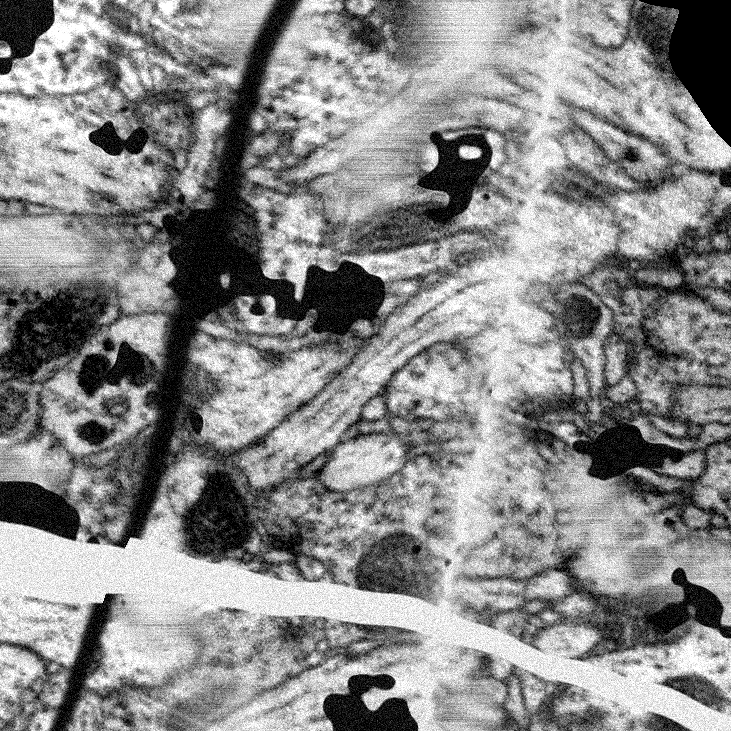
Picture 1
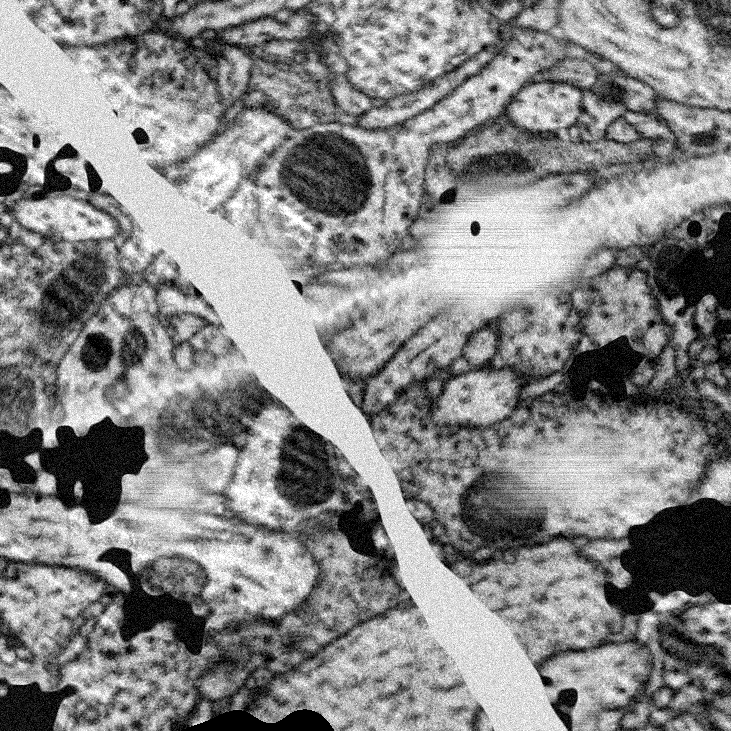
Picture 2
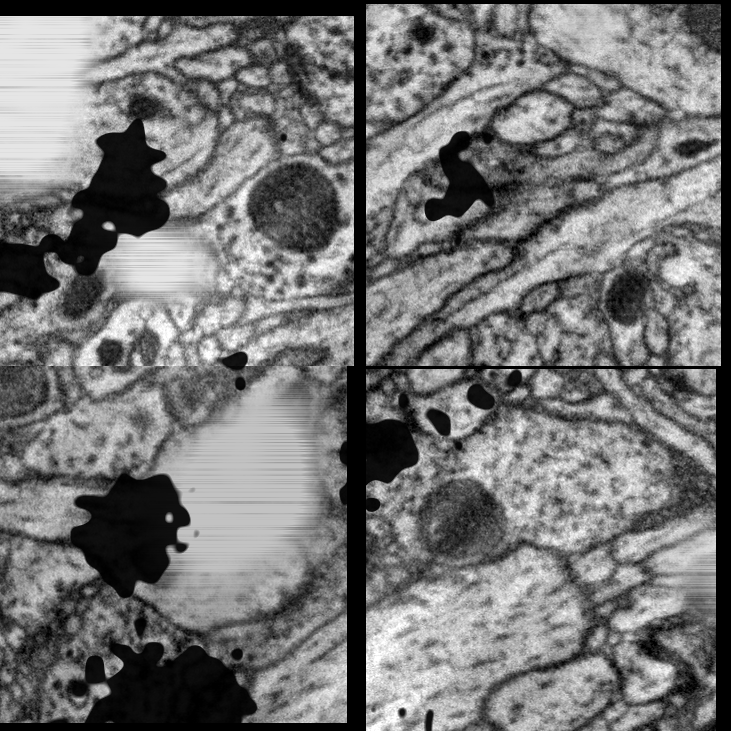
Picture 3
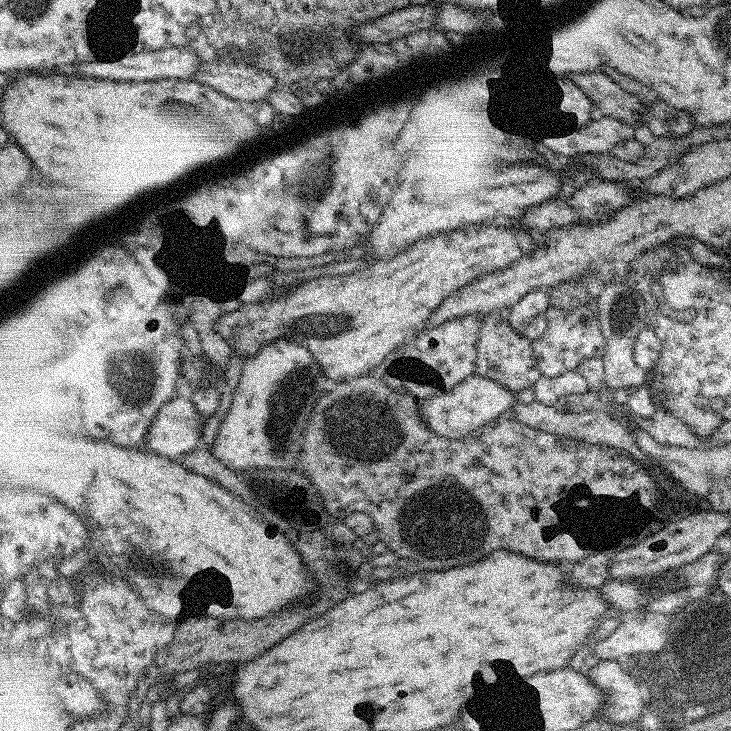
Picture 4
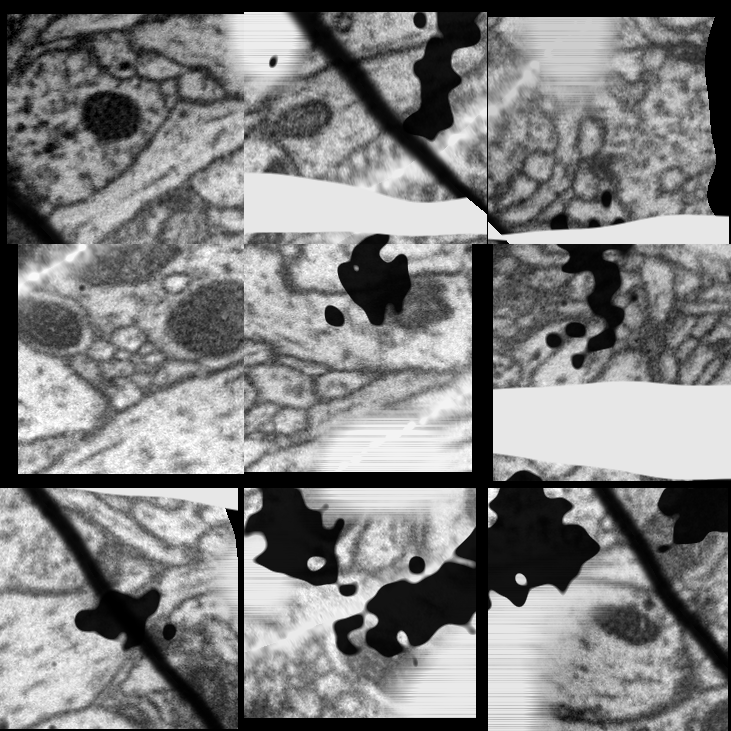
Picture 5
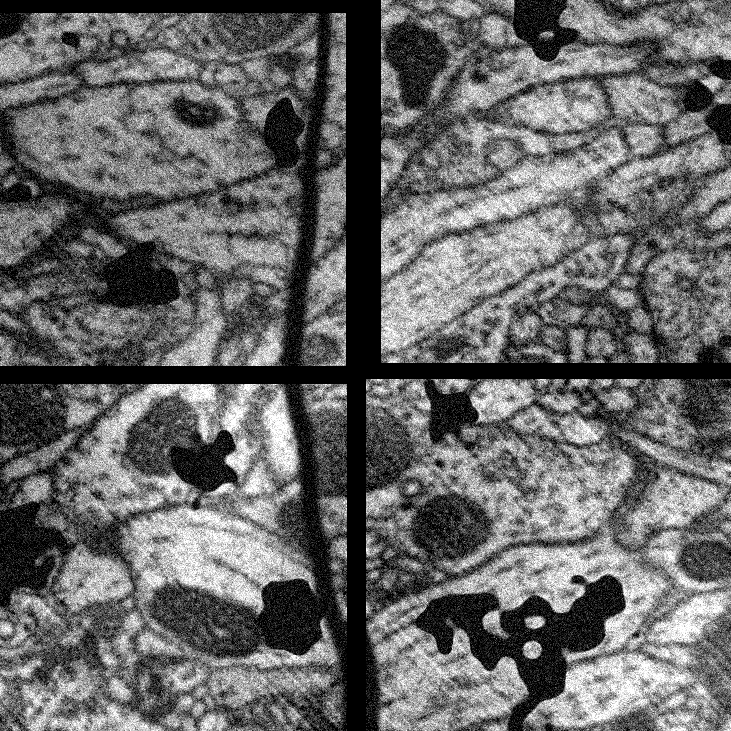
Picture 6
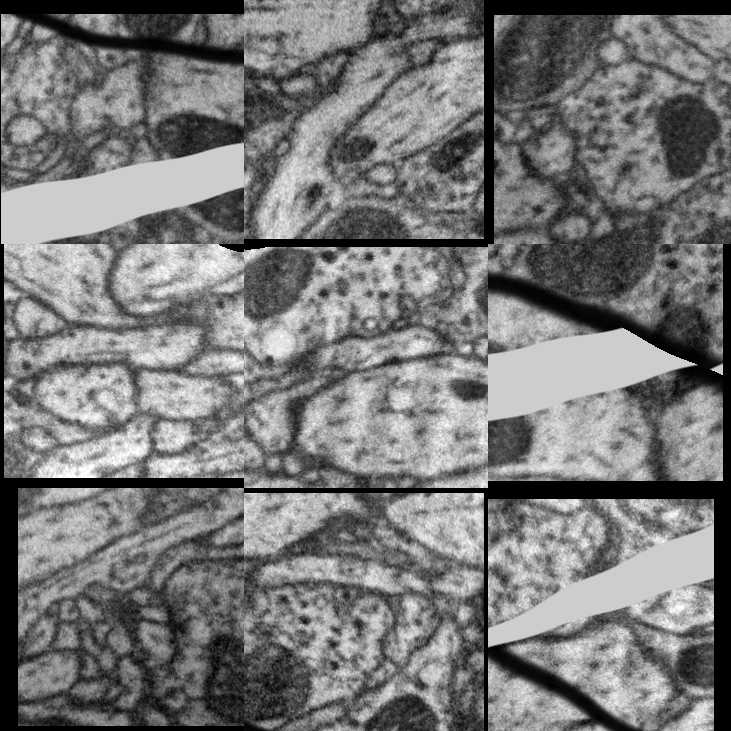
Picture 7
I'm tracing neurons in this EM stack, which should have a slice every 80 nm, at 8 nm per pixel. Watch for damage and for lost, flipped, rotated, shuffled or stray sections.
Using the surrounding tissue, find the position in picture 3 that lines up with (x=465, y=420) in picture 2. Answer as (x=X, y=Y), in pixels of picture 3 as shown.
(x=428, y=435)

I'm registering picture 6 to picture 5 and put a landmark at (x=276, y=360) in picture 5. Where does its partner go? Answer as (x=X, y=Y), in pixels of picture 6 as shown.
(x=619, y=69)

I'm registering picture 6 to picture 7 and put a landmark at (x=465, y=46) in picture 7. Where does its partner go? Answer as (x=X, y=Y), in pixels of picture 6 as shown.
(x=462, y=234)

